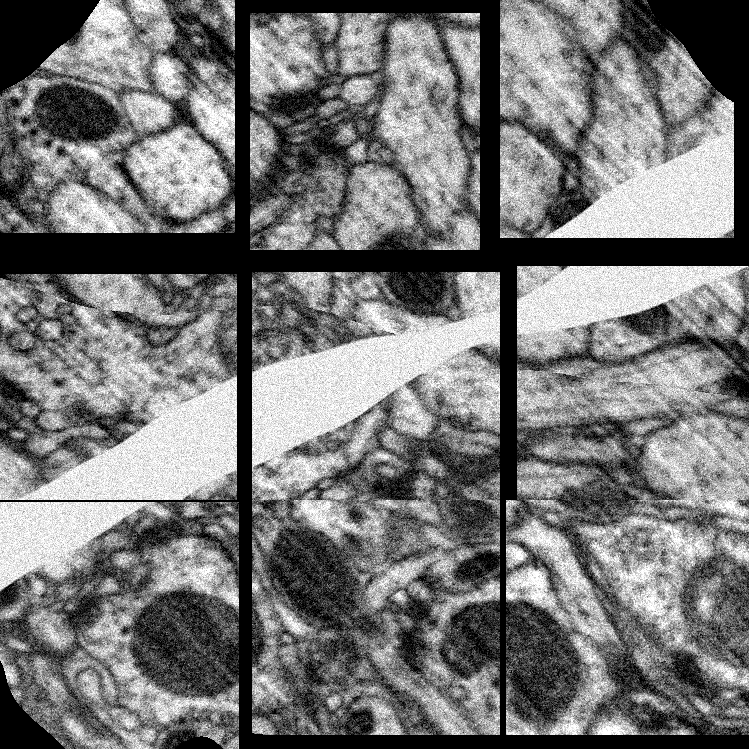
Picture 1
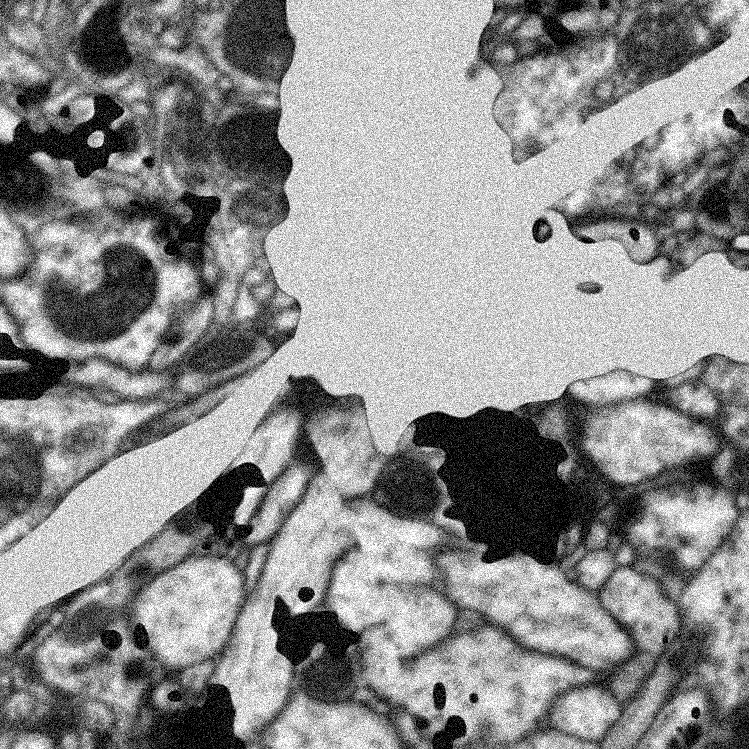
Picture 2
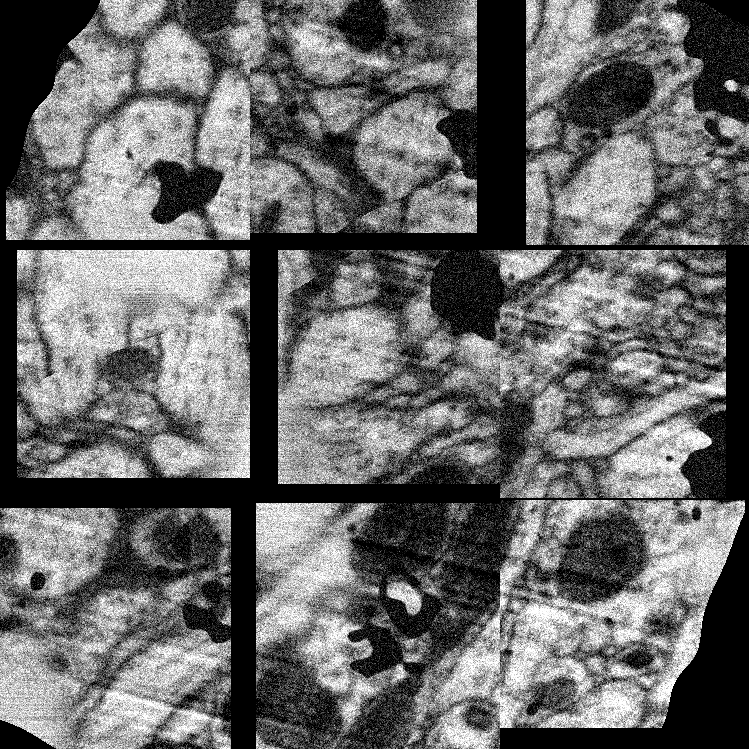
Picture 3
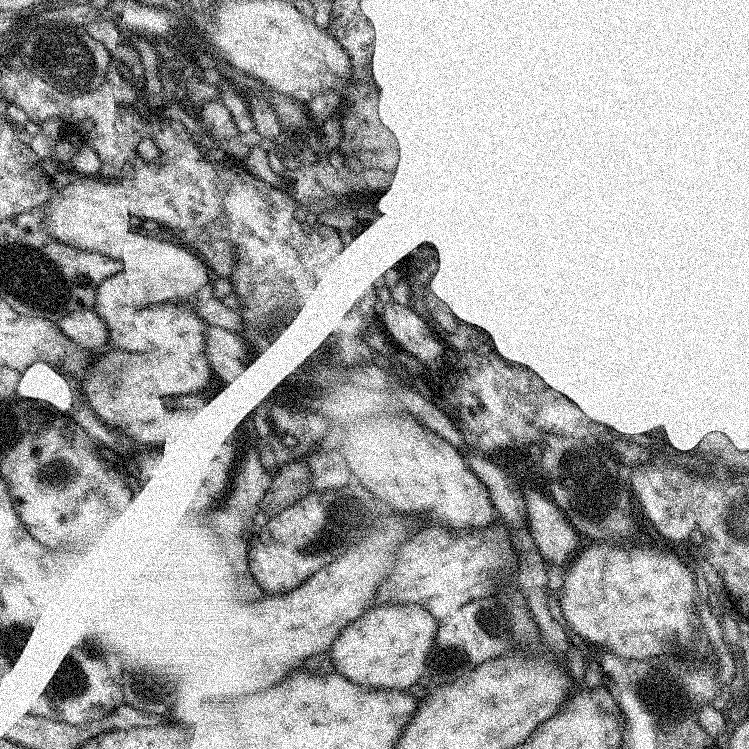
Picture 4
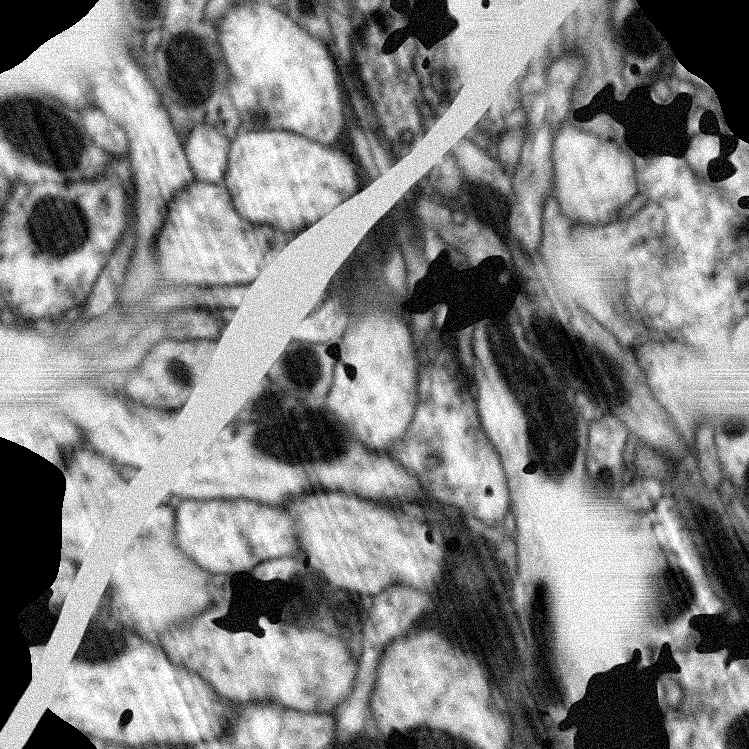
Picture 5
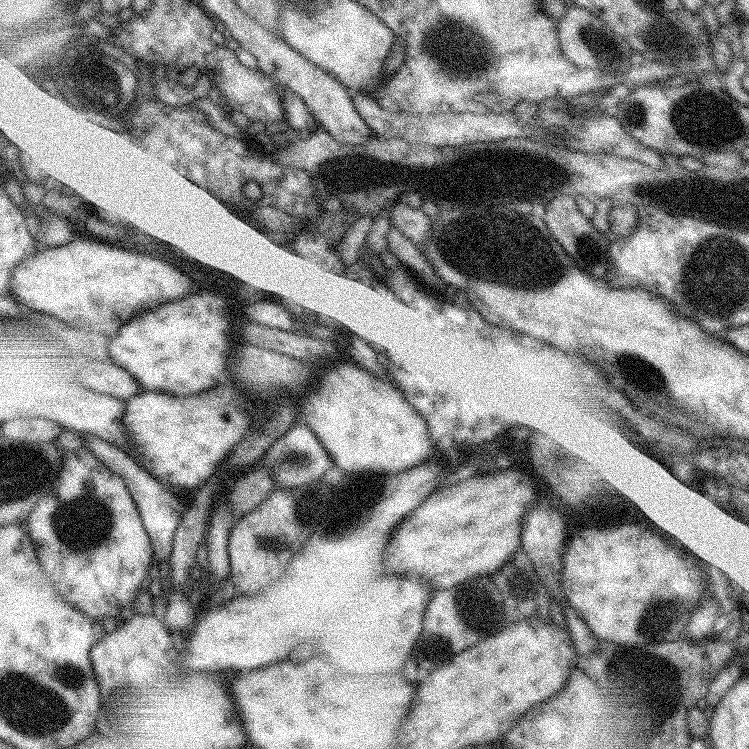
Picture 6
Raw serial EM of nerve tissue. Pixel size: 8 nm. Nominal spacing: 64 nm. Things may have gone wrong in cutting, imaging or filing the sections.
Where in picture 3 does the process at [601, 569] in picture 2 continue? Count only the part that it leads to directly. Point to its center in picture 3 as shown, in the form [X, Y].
[260, 87]

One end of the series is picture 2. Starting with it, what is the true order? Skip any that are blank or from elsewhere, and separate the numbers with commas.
2, 1, 4, 3, 6, 5

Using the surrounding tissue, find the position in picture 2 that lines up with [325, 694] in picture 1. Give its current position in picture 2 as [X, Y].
[152, 81]

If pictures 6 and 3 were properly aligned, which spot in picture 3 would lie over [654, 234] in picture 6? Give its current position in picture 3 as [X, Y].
[357, 679]

